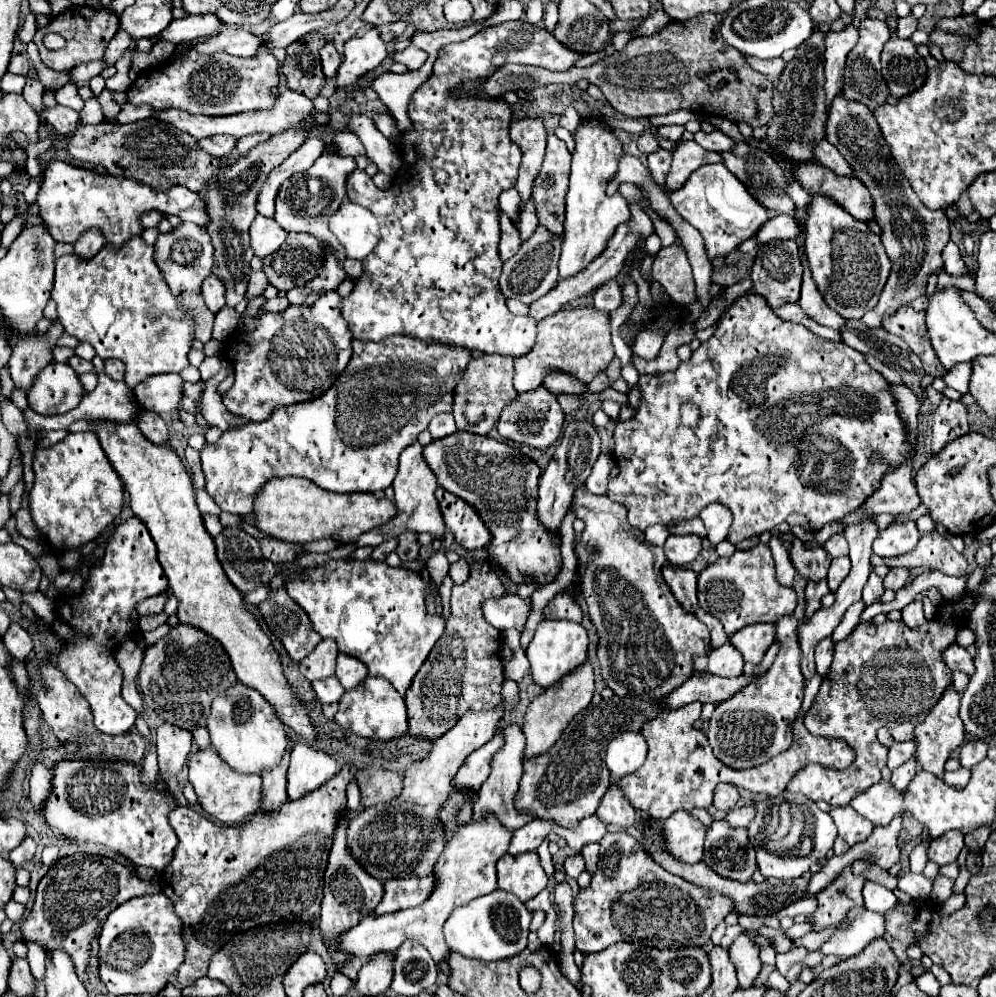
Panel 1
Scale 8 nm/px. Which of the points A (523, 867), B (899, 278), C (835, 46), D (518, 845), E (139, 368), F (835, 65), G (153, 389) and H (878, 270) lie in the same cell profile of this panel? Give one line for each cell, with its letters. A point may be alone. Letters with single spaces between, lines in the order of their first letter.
A
B
C F
D
E
G
H

